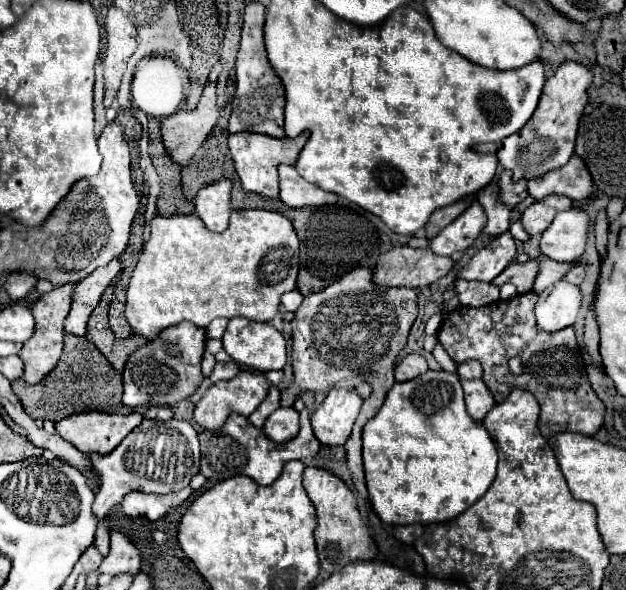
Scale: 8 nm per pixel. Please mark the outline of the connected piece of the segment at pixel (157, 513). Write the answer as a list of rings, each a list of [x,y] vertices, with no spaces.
[[[184,487],[170,495],[148,495],[140,491],[130,491],[126,493],[120,505],[122,505],[122,511],[130,517],[146,515],[150,521],[156,521],[162,515],[166,515],[170,509],[182,505],[190,497],[190,493],[192,493],[190,487]]]

